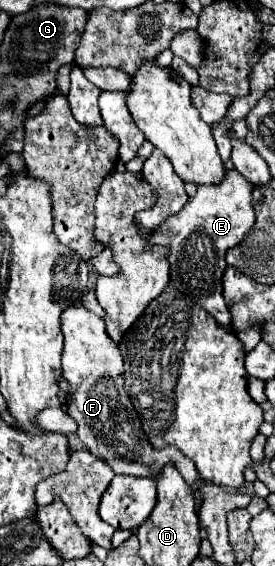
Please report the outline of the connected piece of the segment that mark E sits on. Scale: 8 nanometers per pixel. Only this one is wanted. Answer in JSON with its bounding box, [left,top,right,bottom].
[151,170,255,326]

